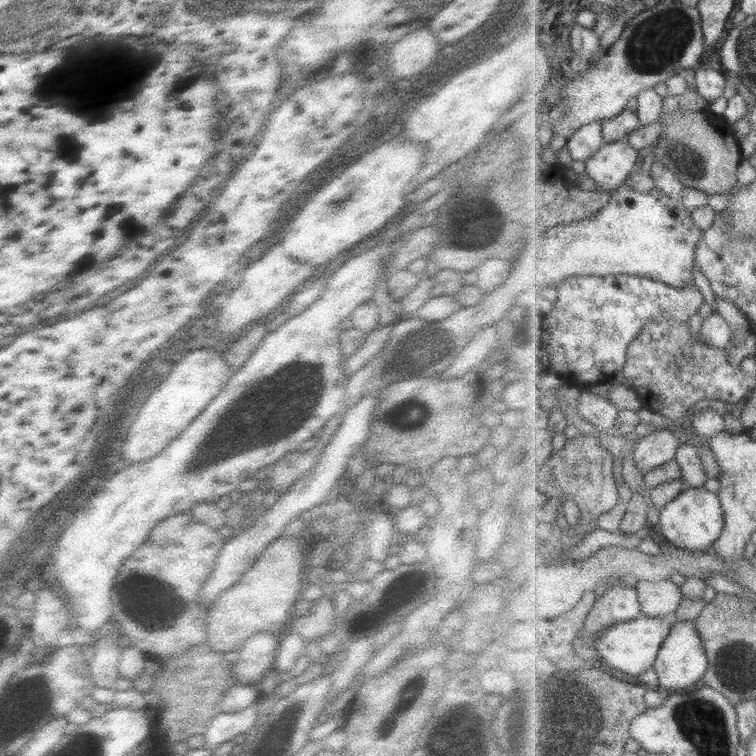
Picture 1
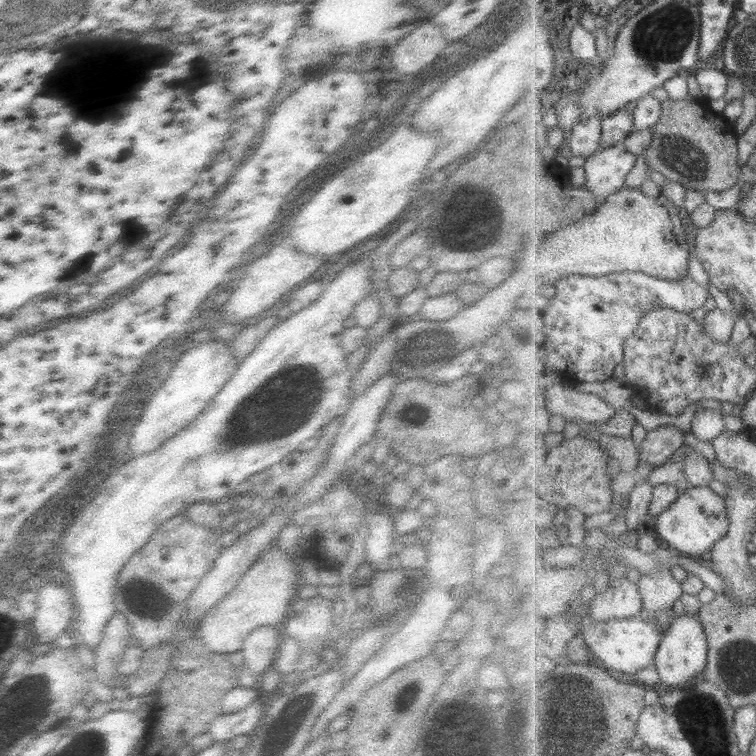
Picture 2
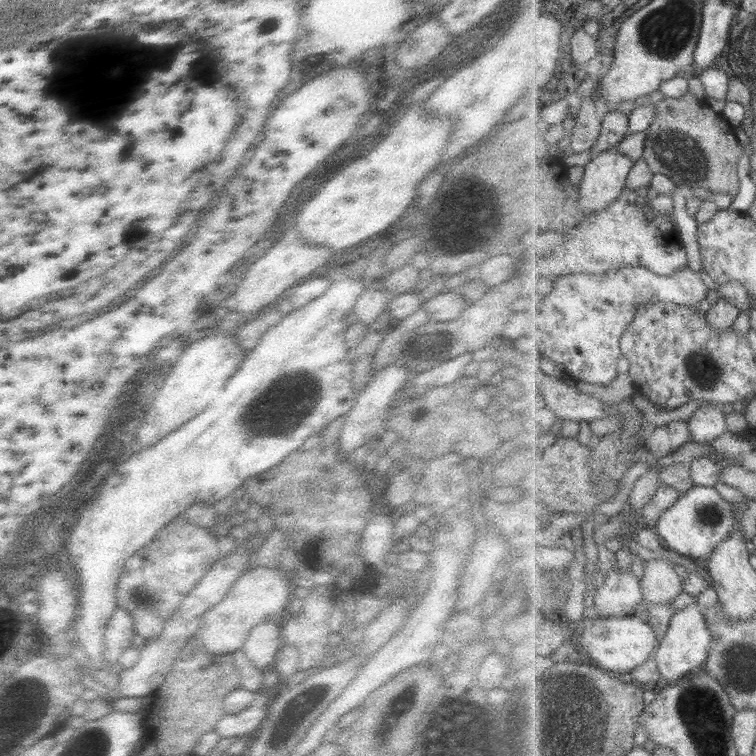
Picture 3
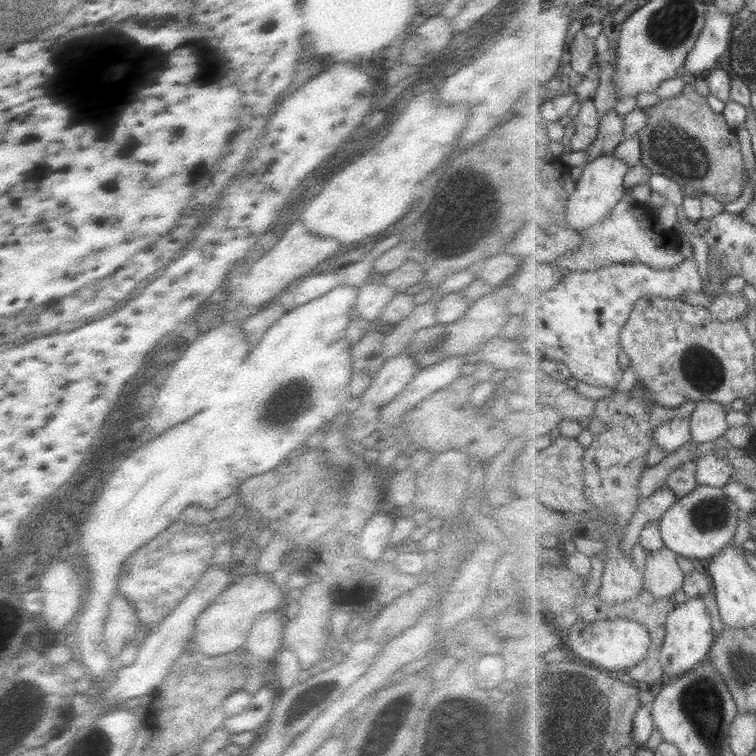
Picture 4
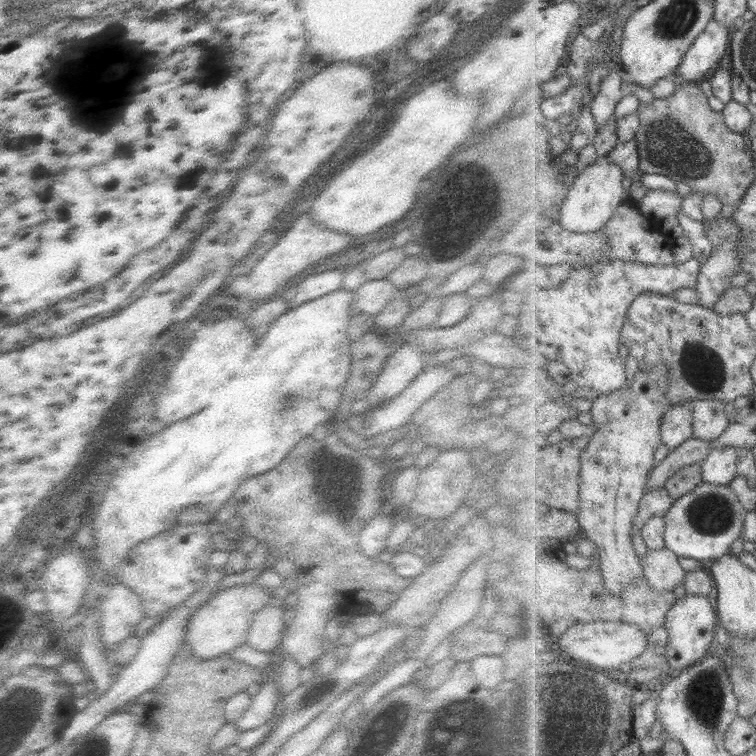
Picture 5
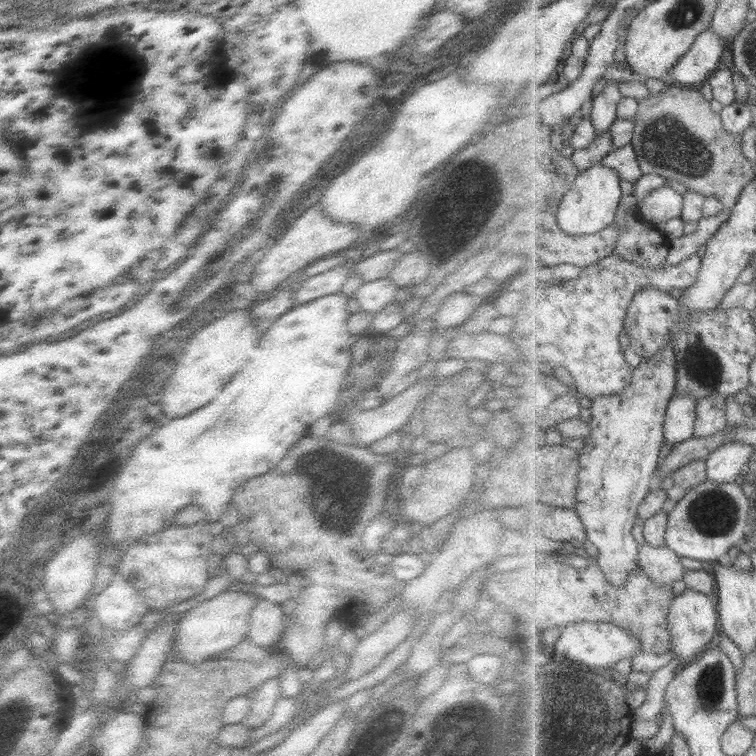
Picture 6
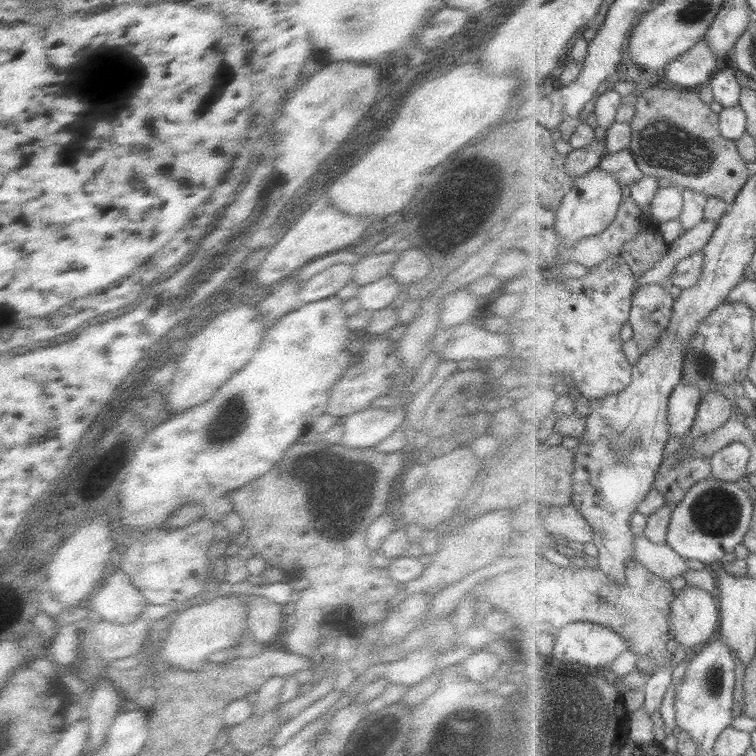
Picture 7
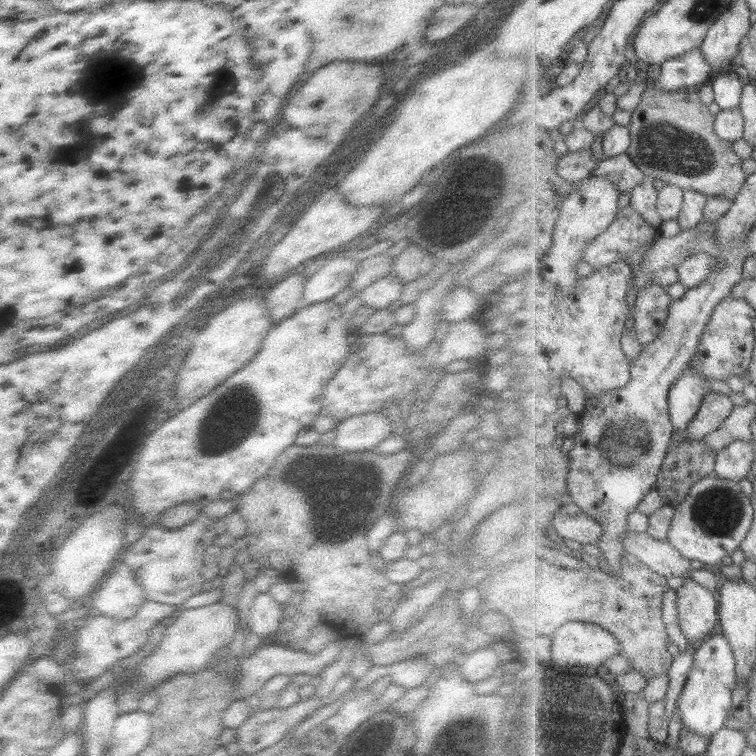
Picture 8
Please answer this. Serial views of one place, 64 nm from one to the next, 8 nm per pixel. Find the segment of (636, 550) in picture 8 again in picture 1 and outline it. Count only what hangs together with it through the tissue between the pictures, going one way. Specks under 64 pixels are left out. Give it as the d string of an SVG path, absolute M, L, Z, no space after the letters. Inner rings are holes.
M640 580L635 583L646 617L663 618L678 612L684 600L683 587L669 580L652 582Z

